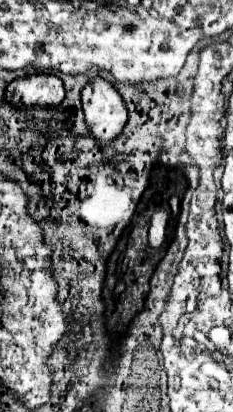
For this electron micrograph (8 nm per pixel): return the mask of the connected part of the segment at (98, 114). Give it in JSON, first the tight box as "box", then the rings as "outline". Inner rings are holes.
{"box":[82,77,128,143],"outline":[[[100,77],[92,79],[82,89],[82,107],[90,133],[94,139],[100,139],[100,143],[114,141],[128,121],[128,109],[122,95],[110,81]]]}

